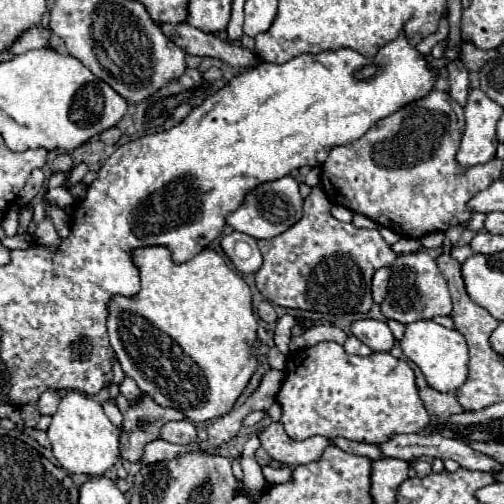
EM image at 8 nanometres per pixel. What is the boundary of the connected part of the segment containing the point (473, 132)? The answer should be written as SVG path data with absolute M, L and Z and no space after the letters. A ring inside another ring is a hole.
M481 89L469 91L469 101L465 105L465 133L455 157L463 169L483 165L495 157L495 125L501 115L503 107L491 101Z

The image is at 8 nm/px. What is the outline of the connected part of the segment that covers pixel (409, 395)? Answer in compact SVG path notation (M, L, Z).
M333 341L289 353L287 377L277 393L277 403L283 409L281 423L295 441L323 435L381 445L393 435L419 433L431 421L419 397L415 373L403 359L391 353L371 353L369 357L347 355Z

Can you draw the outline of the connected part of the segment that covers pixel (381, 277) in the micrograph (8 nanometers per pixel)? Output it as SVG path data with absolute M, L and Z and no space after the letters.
M383 267L383 269L379 269L379 271L373 275L371 291L373 291L373 301L375 301L375 303L381 303L383 297L385 297L389 275L391 275L391 269L389 269L389 267Z

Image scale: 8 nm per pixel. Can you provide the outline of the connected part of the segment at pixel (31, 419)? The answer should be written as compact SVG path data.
M25 405L25 407L21 407L21 417L23 417L23 421L25 421L27 427L35 427L41 415L39 415L39 411L37 411L35 405Z

